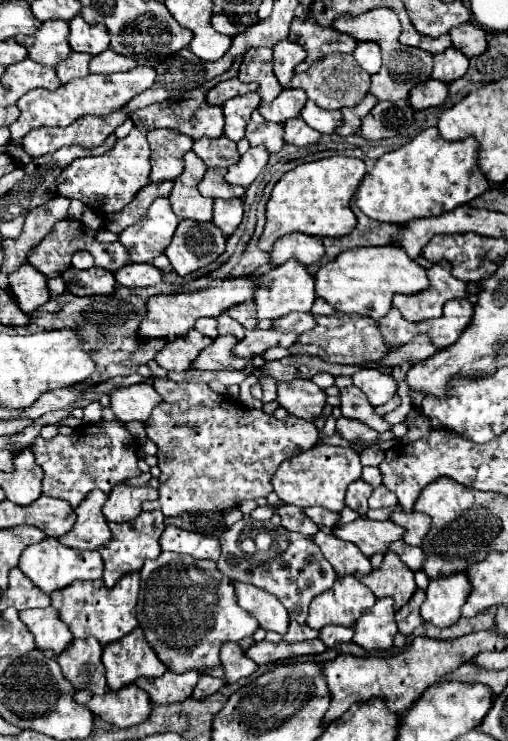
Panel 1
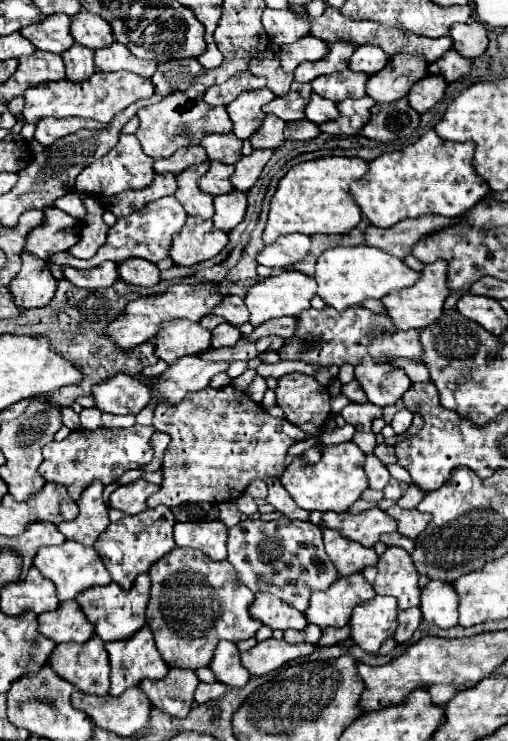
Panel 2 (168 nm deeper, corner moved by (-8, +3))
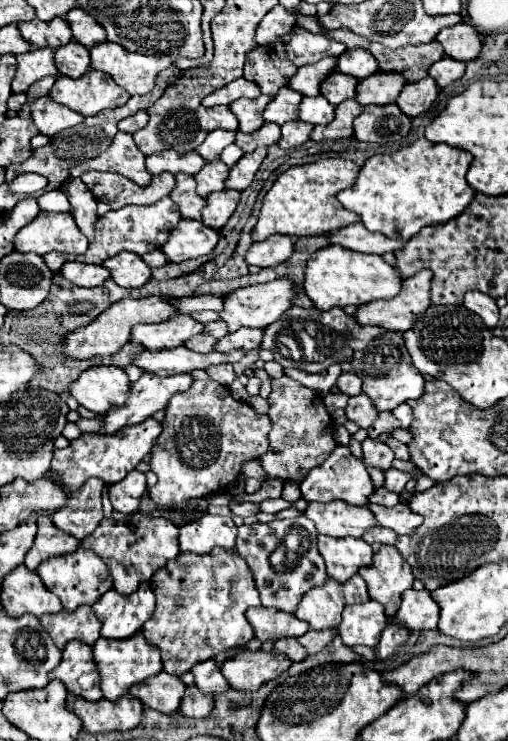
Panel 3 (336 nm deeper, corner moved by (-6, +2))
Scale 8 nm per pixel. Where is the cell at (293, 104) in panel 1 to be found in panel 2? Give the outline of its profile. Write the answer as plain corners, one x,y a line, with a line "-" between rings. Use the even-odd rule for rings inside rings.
291,83
291,91
285,97
275,97
263,107
265,113
273,113
283,121
299,121
305,117
305,105
311,99
311,83

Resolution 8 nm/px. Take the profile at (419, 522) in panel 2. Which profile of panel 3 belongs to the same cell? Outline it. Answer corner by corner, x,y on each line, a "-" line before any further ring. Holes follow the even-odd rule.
399,502
393,508
369,504
369,510
377,518
379,526
391,528
395,534
413,534
421,526
421,522
423,522
423,518
417,516
417,514
413,514
409,510
409,506
403,504
403,502

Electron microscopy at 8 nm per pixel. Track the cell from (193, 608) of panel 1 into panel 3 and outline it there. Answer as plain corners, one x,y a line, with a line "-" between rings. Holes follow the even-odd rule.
213,548
209,554
181,552
153,574
151,588
157,596
157,610
153,618
145,622
143,634
161,650
163,670
167,674
181,676
197,662
243,646
253,638
253,628
245,618
245,610
249,606
259,606
261,600
249,564
235,548

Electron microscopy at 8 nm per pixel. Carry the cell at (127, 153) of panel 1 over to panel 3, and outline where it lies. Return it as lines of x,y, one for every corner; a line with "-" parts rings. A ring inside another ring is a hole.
117,132
113,144
89,162
81,162
69,170
71,176
79,176
87,170
99,172
117,172
139,186
149,186
151,174
145,168
145,154
133,142
133,136
127,132

